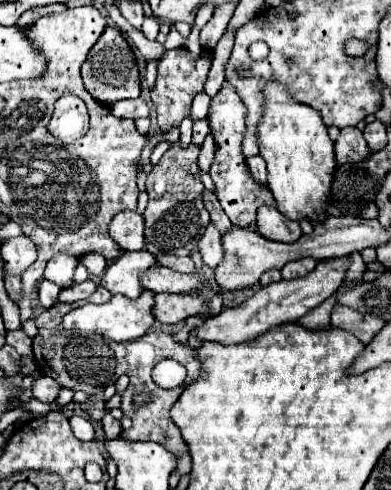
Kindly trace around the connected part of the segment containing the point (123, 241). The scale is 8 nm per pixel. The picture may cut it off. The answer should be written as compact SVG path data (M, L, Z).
M136 211L118 213L112 219L108 233L124 251L140 251L144 247L144 219Z

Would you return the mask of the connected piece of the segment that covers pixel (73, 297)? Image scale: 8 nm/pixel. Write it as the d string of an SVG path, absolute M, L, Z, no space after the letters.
M88 279L88 281L84 281L84 283L78 283L78 285L72 285L72 287L68 287L68 289L62 289L58 301L60 301L60 303L76 303L76 301L88 299L94 289L96 289L96 283Z

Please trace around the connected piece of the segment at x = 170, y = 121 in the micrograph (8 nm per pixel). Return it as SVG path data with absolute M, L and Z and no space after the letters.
M186 47L170 49L162 55L160 65L158 65L158 79L152 87L152 103L156 105L156 113L158 113L156 117L158 127L164 133L168 133L172 127L178 127L182 119L188 117L194 97L204 91L204 83L206 83L210 65L212 65L212 57L214 57L212 51L204 51L202 57L194 59Z

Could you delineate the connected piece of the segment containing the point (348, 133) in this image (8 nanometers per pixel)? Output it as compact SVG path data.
M344 127L340 131L338 141L334 143L334 153L338 163L360 163L360 159L368 159L370 151L366 149L366 141L362 131L356 127Z

